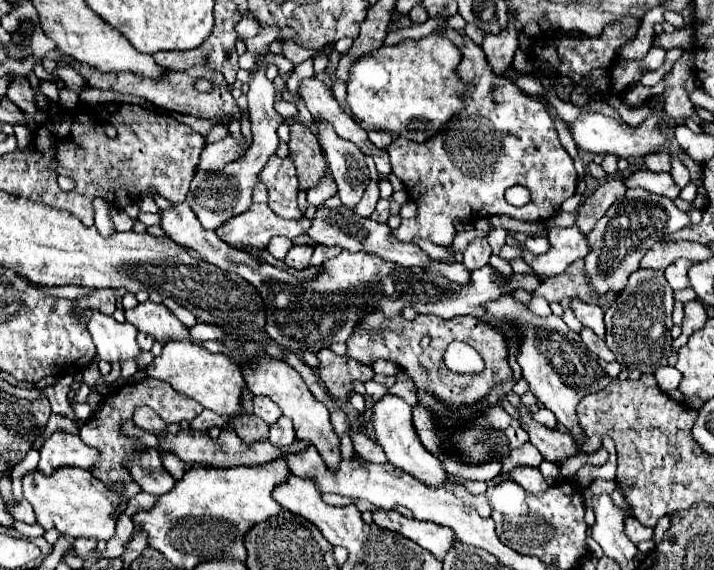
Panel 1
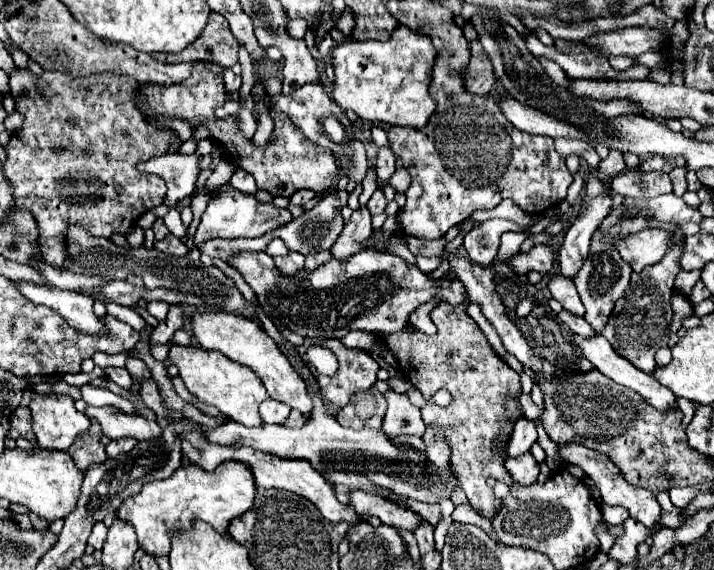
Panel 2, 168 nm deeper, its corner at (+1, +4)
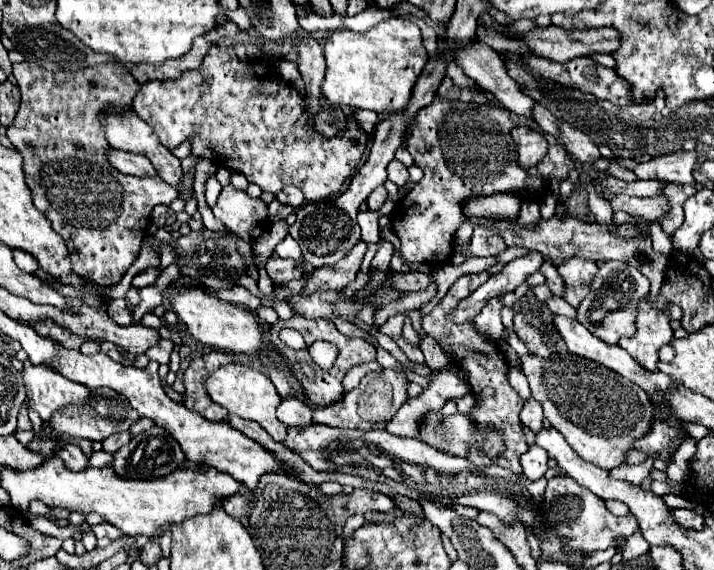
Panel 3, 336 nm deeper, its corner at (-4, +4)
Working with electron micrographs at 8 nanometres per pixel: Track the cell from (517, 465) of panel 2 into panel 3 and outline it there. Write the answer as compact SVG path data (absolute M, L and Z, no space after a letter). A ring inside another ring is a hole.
M530 446L530 450L520 456L520 464L524 468L524 476L540 480L548 470L548 452L540 446Z

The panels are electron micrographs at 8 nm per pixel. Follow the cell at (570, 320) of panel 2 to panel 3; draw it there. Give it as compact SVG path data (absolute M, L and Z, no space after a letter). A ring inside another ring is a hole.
M554 296L554 298L550 298L546 304L548 304L548 308L550 308L554 314L560 314L560 316L566 316L566 318L576 318L576 310L570 308L570 304L568 304L564 298Z

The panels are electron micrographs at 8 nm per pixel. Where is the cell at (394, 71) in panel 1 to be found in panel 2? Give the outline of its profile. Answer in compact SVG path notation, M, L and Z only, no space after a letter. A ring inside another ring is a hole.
M403 24L385 42L347 40L331 52L335 74L333 100L343 110L355 112L361 120L423 128L435 110L435 100L427 92L435 58L437 50L429 36L409 30Z

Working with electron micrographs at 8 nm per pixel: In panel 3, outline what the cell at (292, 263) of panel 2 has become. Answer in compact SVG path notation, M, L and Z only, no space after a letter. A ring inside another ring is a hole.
M274 254L266 264L266 272L274 284L286 284L294 278L302 278L304 266L304 260L284 260Z

